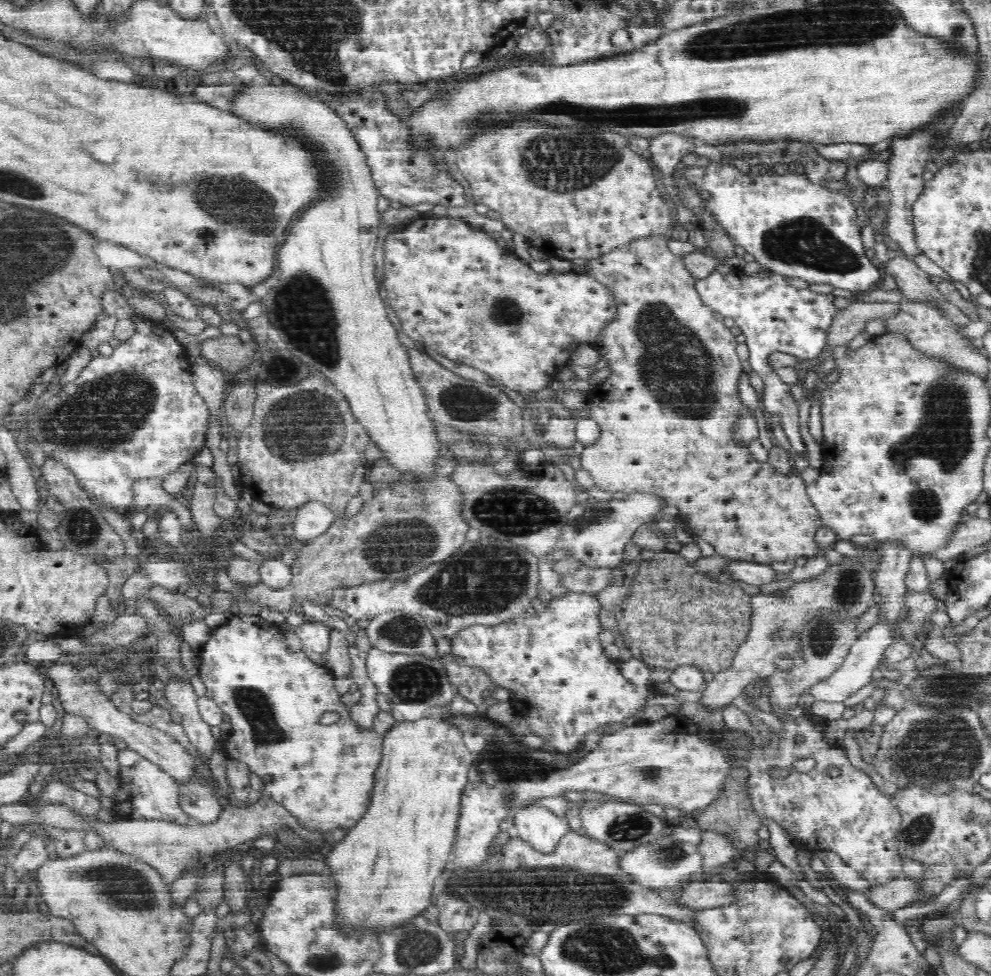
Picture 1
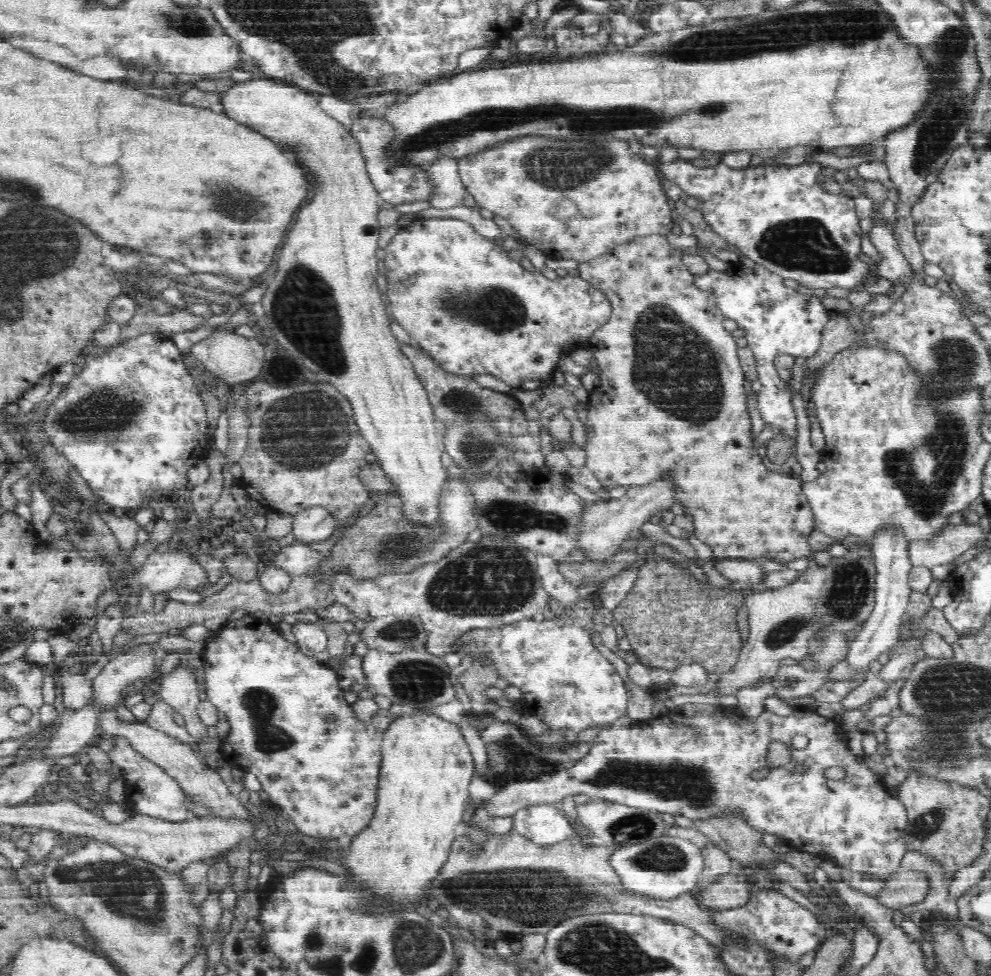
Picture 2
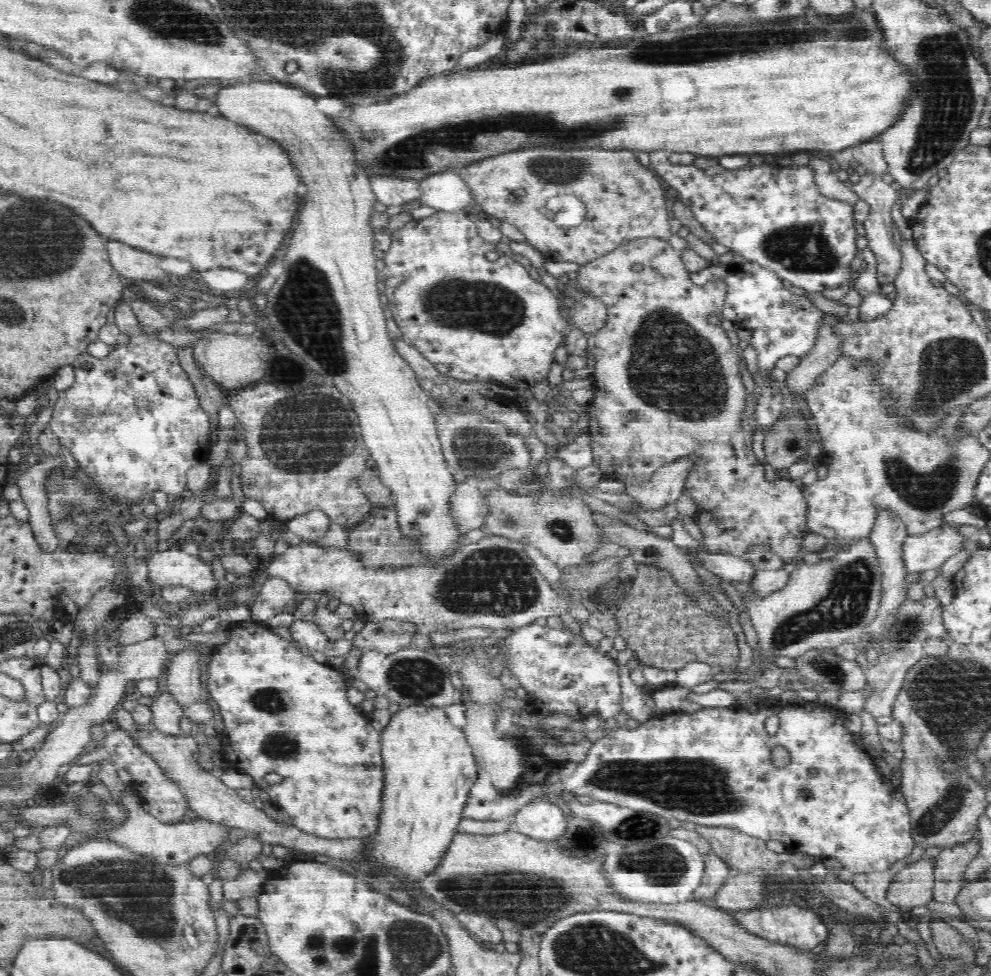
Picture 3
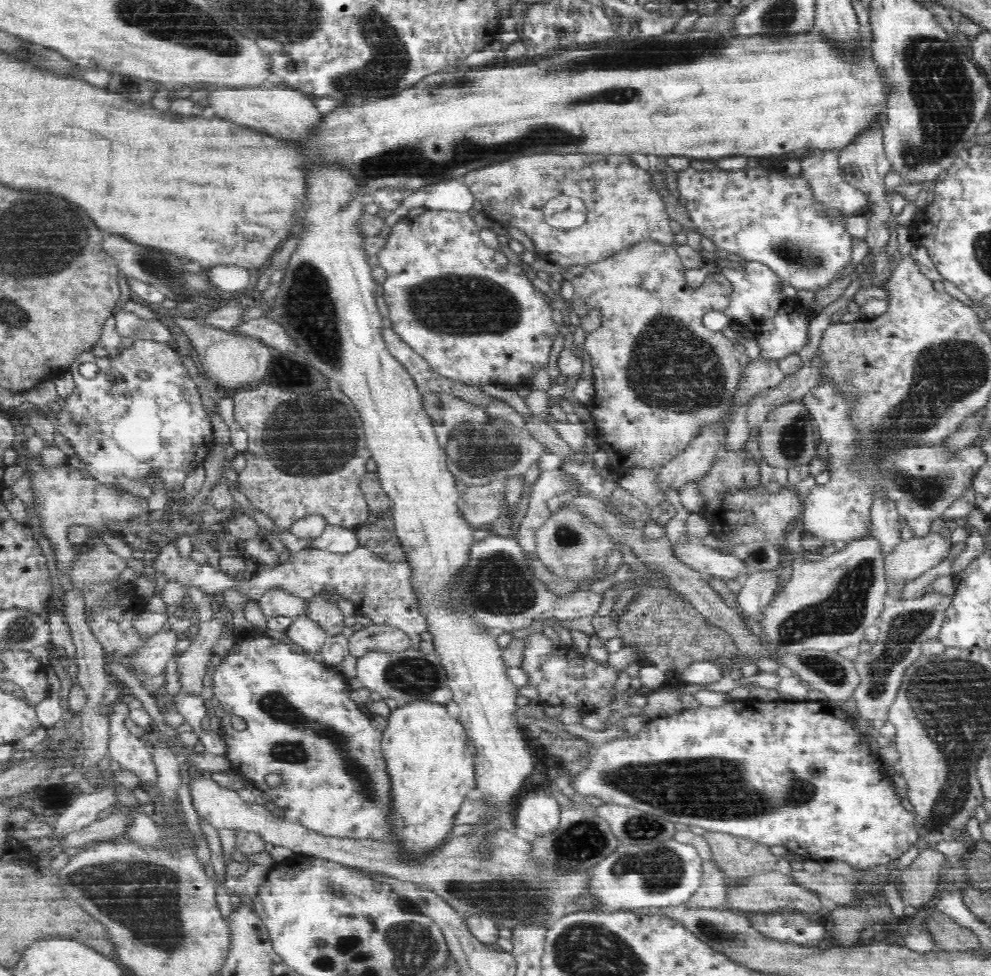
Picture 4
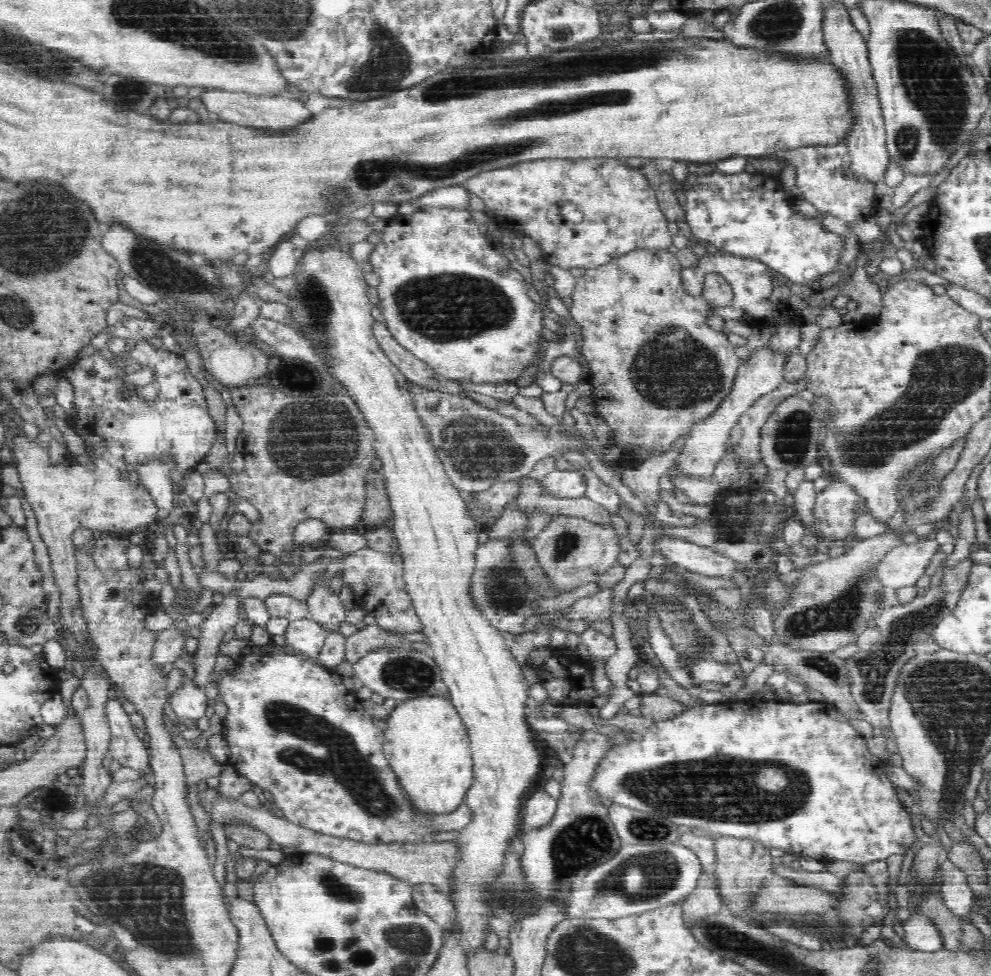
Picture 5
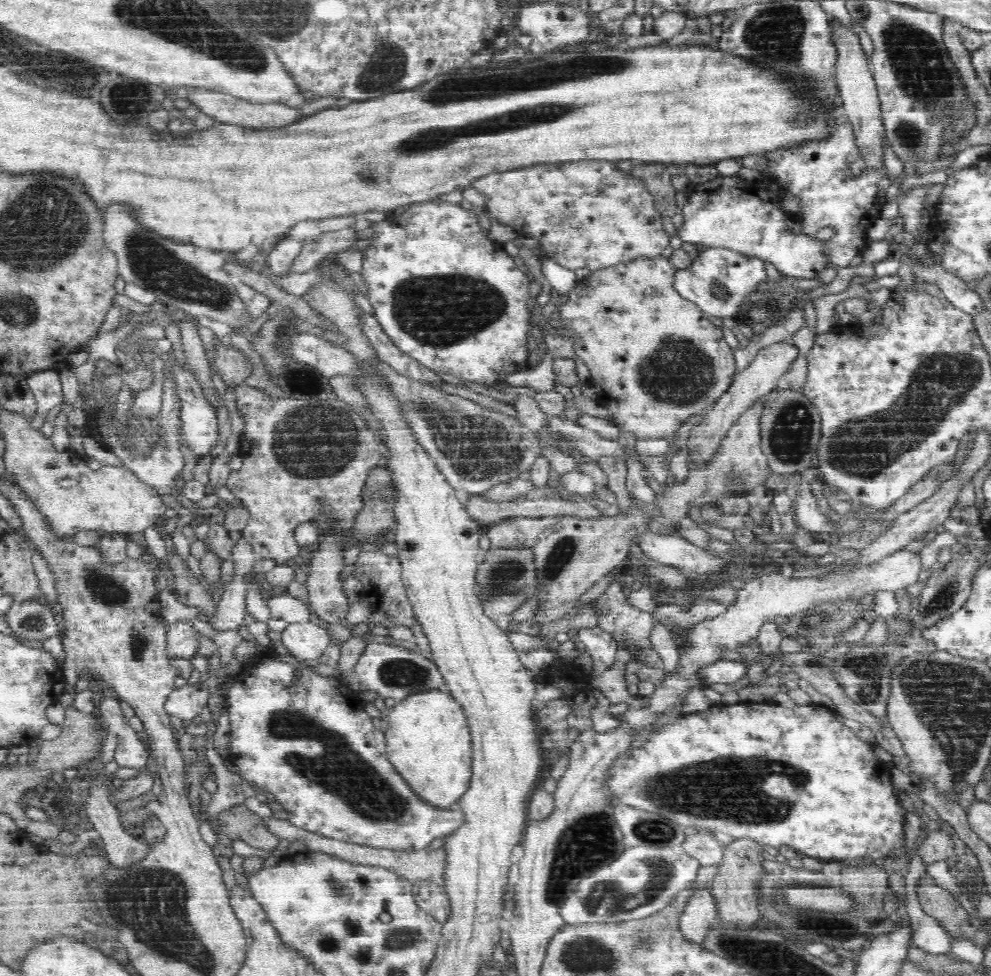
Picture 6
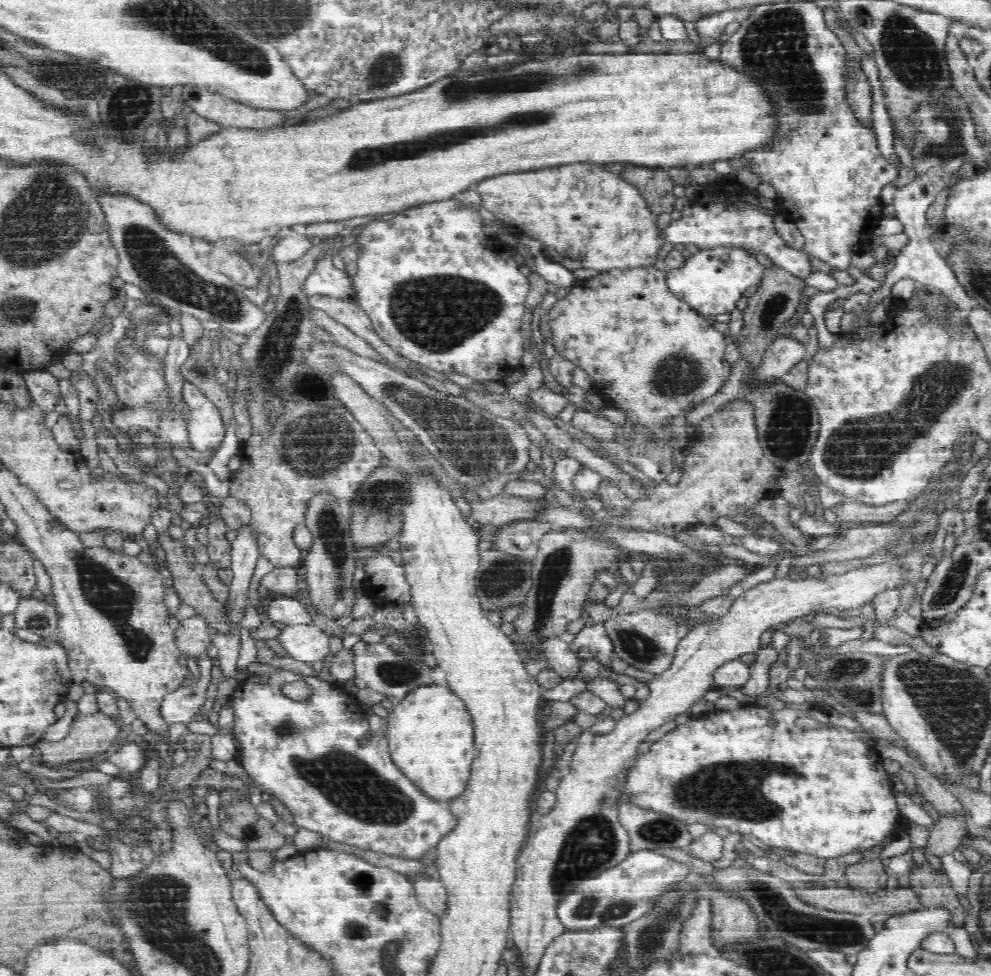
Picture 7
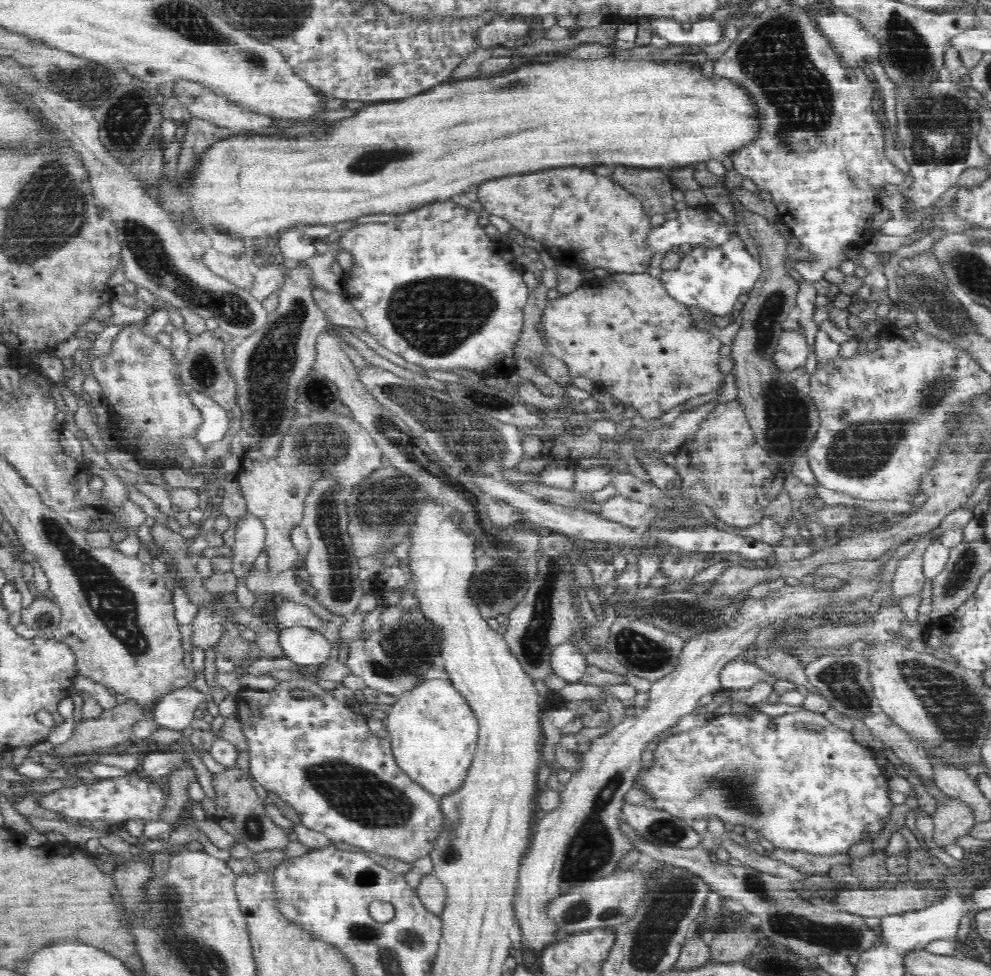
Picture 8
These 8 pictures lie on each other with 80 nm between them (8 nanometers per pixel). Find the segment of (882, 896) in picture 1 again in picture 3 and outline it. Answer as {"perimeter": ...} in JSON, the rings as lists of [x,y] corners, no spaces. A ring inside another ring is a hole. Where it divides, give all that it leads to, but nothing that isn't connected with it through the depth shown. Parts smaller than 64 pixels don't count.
{"perimeter":[[[932,857],[920,858],[906,865],[892,879],[886,899],[903,910],[927,905],[933,898],[935,862]]]}

